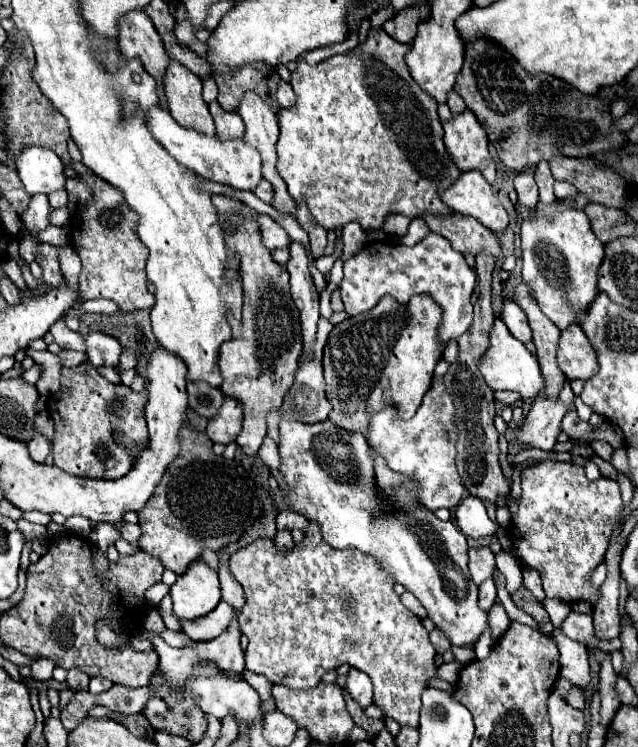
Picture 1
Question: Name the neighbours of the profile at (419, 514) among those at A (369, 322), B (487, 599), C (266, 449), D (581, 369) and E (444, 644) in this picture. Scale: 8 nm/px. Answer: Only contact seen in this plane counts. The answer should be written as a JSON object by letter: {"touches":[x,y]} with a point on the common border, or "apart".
{"A":{"touches":[345,428]},"B":{"touches":[477,600]},"C":{"touches":[279,455]},"D":"apart","E":{"touches":[445,635]}}

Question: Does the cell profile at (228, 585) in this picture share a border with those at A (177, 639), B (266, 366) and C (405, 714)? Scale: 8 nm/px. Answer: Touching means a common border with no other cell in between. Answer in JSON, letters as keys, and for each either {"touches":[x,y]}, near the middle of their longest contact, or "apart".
{"A":"apart","B":"apart","C":{"touches":[236,580]}}

